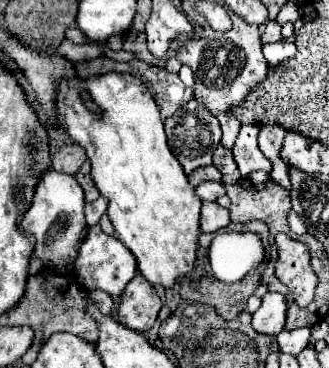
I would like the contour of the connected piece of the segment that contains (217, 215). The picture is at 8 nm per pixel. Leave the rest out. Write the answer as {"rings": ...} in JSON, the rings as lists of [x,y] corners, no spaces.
{"rings":[[[202,203],[200,213],[200,231],[202,233],[216,233],[230,223],[228,209],[220,207],[218,203]]]}

